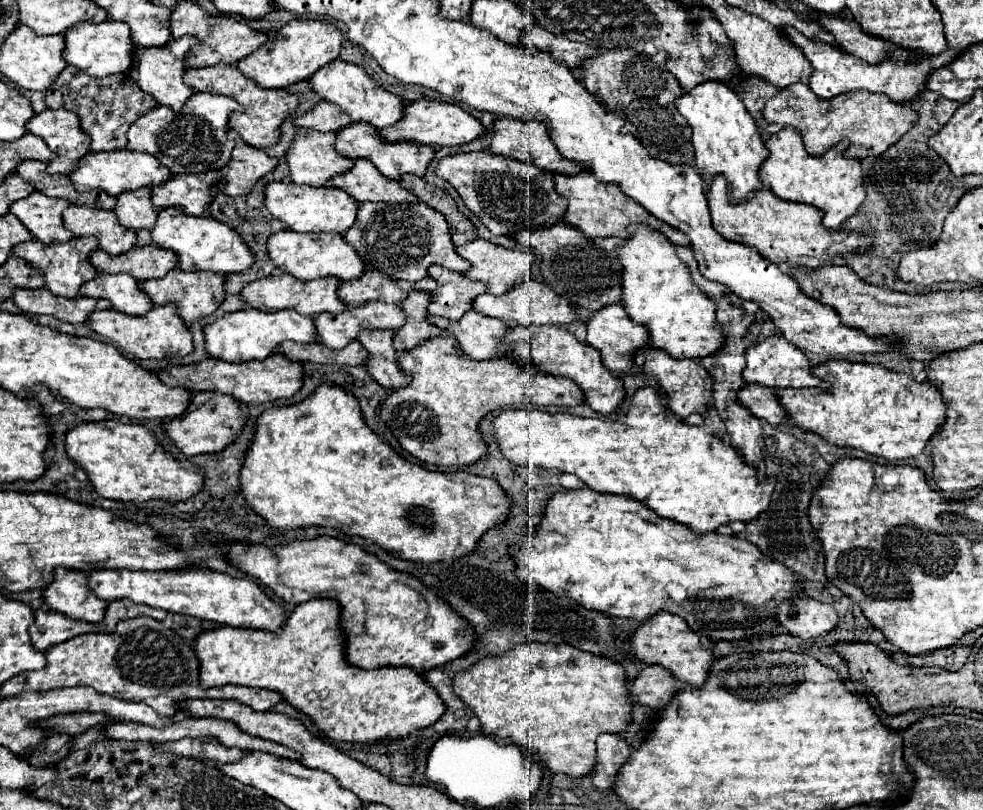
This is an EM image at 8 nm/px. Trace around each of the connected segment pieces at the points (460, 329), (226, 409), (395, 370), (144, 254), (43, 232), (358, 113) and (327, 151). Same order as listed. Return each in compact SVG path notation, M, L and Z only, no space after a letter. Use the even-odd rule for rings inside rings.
M470 310L466 312L466 316L462 316L462 320L456 322L440 316L428 316L428 320L430 324L448 330L456 338L458 348L474 360L492 358L500 346L510 348L502 342L502 336L506 334L508 326L498 318L490 318Z
M214 392L212 396L206 396L206 402L200 404L198 408L184 412L182 416L164 420L164 432L186 456L212 454L212 452L220 452L230 440L234 440L234 436L242 430L246 414L248 412L240 410L240 402L232 400L232 396Z
M366 330L358 334L358 342L368 350L366 370L384 388L408 386L410 378L396 366L396 350L392 346L394 330Z
M142 246L142 248L132 248L130 252L110 256L104 250L94 250L88 256L88 262L98 270L98 272L128 272L136 282L144 282L150 278L162 278L166 272L176 268L176 256L170 250L164 248L154 248Z
M36 190L30 196L14 202L10 206L10 212L32 232L36 240L52 244L72 238L72 232L68 232L62 224L62 210L68 206L68 200L50 198Z
M340 58L322 66L308 82L322 100L338 104L354 122L368 122L374 124L374 128L384 128L392 126L402 116L404 102L396 94L386 92L382 86L378 86L376 80L372 80L360 66L348 64Z
M298 128L288 152L284 154L284 160L286 160L288 168L290 168L290 180L294 184L298 184L298 186L302 186L302 184L324 186L326 180L332 178L334 174L350 170L352 160L346 158L346 156L340 156L334 150L334 146L332 146L334 140L336 140L336 136L330 134L330 132L324 134L324 132L316 132L316 130L310 130L310 128Z

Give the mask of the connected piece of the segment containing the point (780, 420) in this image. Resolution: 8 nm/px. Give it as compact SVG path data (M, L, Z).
M744 384L744 388L738 390L738 402L750 410L756 418L768 422L768 424L784 424L788 422L786 412L774 398L774 390L758 386L758 384Z

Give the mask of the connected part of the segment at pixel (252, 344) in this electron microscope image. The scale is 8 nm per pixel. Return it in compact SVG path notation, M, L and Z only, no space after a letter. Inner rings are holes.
M238 310L232 314L224 314L216 318L212 324L202 328L206 338L206 354L226 362L246 362L246 360L264 360L280 342L294 340L300 344L316 340L316 328L312 318L298 314L296 310L278 310L278 312L262 312L262 310Z

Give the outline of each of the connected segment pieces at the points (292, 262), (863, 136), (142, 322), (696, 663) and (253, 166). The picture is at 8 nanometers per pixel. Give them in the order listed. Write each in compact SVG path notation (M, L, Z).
M280 230L270 234L268 238L268 256L274 266L282 268L284 272L300 278L300 280L314 280L324 276L338 276L340 280L354 280L362 276L364 264L358 258L356 250L342 240L340 234L326 232L326 234L296 234L292 230Z
M804 82L790 84L788 88L782 88L776 96L768 98L762 114L768 124L780 124L798 130L806 144L806 150L814 156L824 154L828 148L836 146L842 140L850 140L844 156L858 160L866 156L878 156L888 150L912 128L912 122L918 116L908 104L902 106L884 94L870 94L866 90L846 92L822 100Z
M174 304L154 306L144 316L128 316L116 310L96 310L90 314L88 324L92 330L110 340L118 350L132 354L134 358L170 358L170 356L186 356L192 352L192 336L178 316Z
M658 612L652 618L648 618L640 628L636 628L630 638L630 648L634 656L642 662L664 666L672 672L676 680L688 682L692 686L702 686L706 672L710 670L710 664L714 660L712 642L690 630L690 626L680 616L668 612Z
M228 130L228 136L230 140L236 142L236 146L232 150L230 162L224 168L224 178L220 180L224 184L224 194L228 196L248 194L256 180L274 170L276 158L270 158L264 150L246 144L234 130Z

